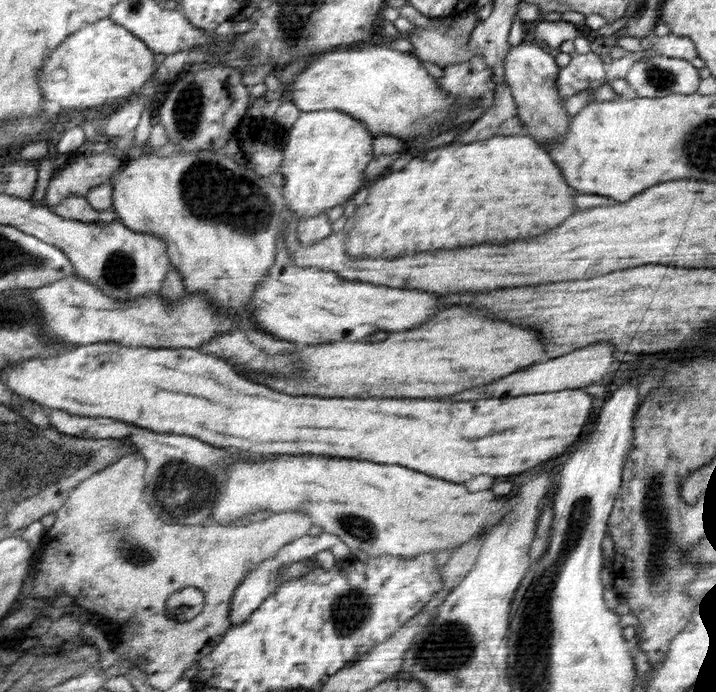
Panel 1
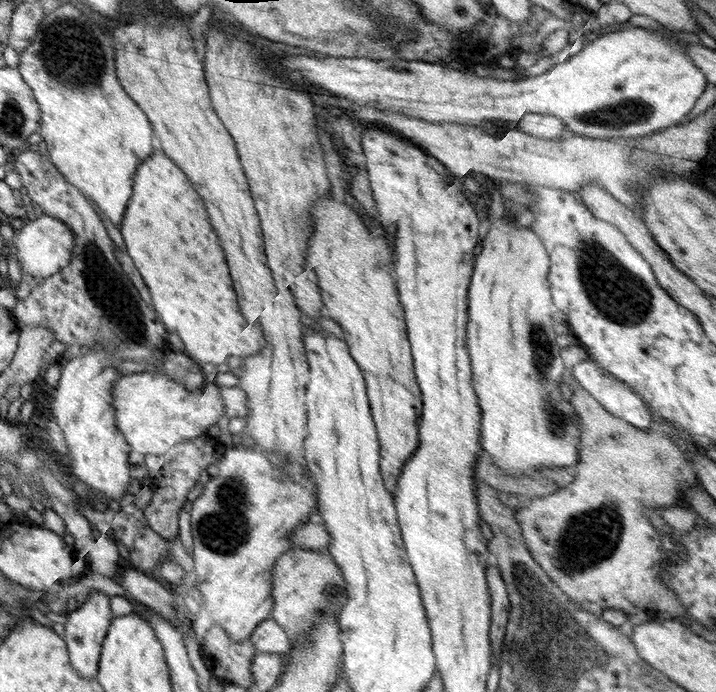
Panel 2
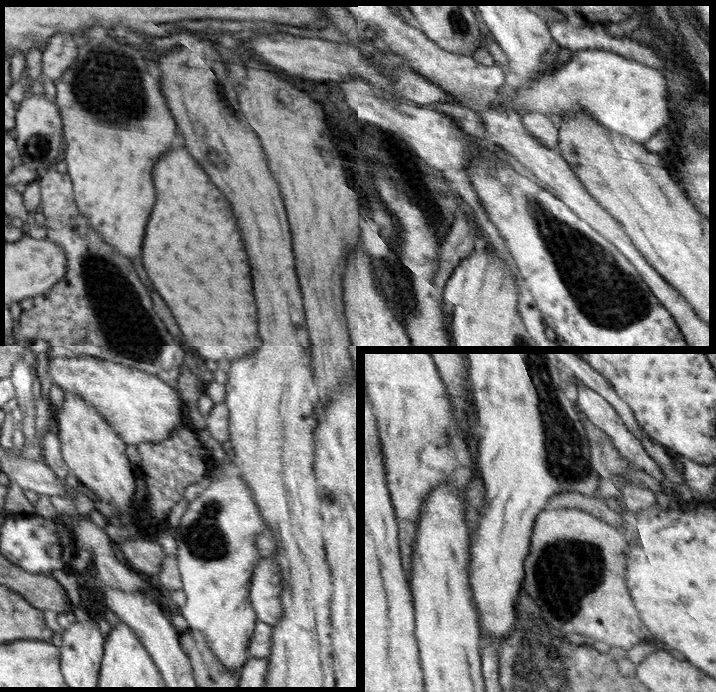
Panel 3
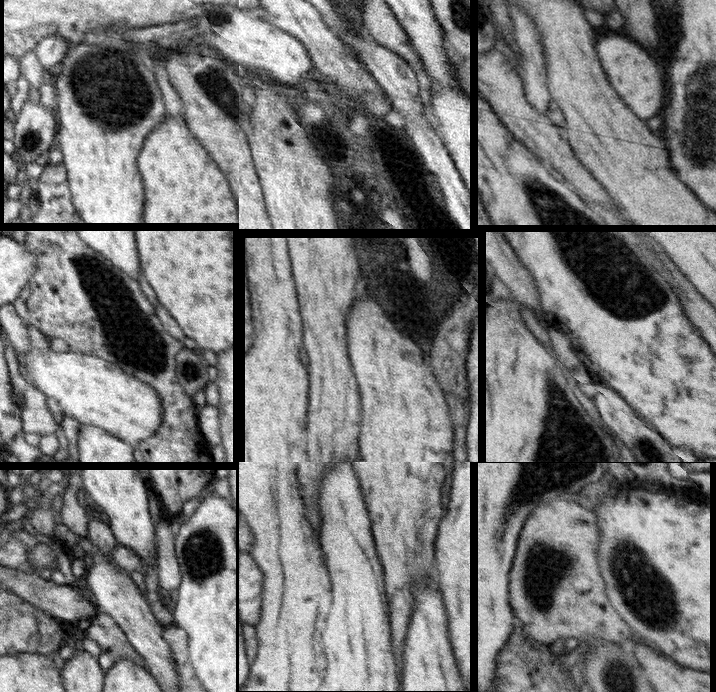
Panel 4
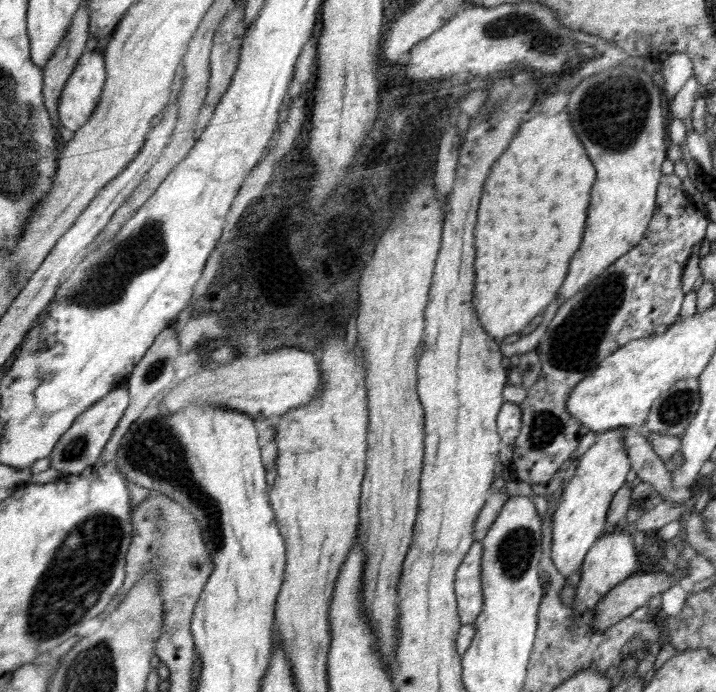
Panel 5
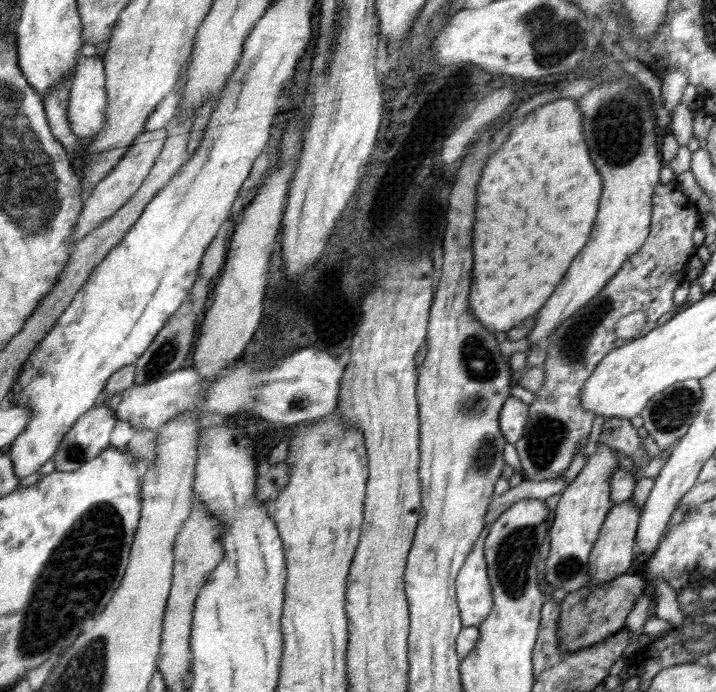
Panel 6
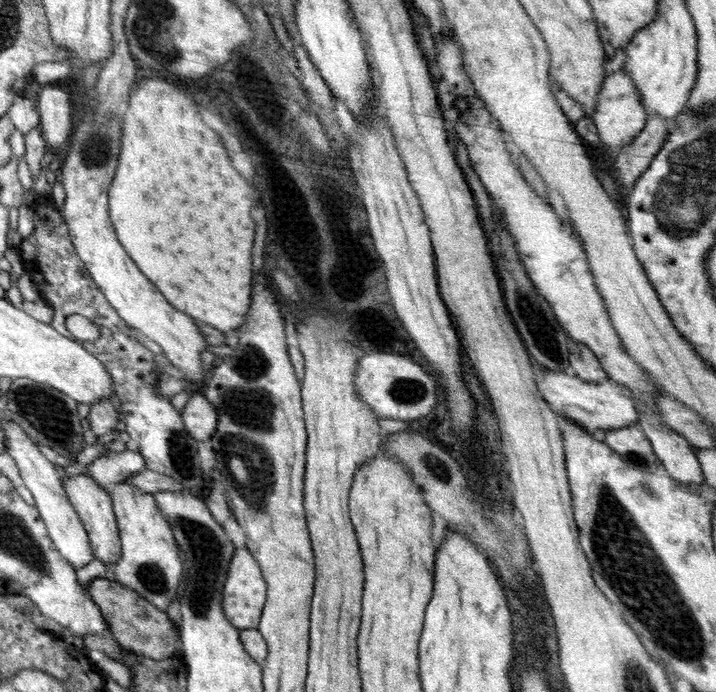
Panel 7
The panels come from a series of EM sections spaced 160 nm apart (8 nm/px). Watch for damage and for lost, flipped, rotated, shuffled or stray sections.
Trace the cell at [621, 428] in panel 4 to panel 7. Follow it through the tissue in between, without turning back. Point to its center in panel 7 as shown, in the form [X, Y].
[629, 443]

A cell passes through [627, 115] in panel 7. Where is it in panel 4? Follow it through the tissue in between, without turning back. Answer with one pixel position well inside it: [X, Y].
[635, 76]

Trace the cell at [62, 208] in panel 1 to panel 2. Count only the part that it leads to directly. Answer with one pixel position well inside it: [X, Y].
[267, 668]

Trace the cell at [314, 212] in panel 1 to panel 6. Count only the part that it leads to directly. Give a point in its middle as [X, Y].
[691, 345]

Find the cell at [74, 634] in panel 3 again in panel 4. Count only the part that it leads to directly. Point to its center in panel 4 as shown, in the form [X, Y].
[83, 676]

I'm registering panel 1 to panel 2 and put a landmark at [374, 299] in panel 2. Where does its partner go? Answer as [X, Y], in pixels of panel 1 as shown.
[401, 366]

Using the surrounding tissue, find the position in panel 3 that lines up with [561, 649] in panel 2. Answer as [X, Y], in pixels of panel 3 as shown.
[557, 672]

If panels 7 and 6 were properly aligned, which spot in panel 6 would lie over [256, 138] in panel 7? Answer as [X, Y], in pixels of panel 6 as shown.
[461, 135]

